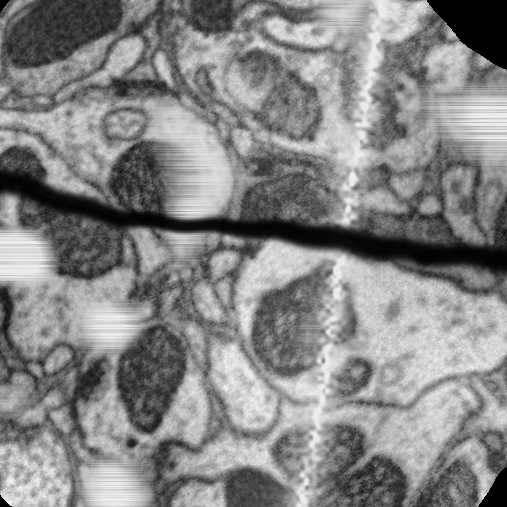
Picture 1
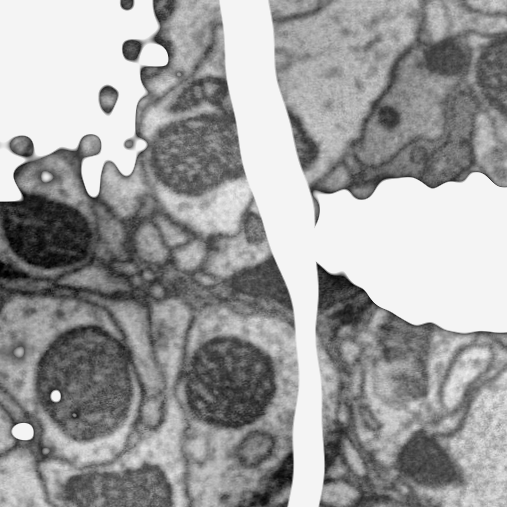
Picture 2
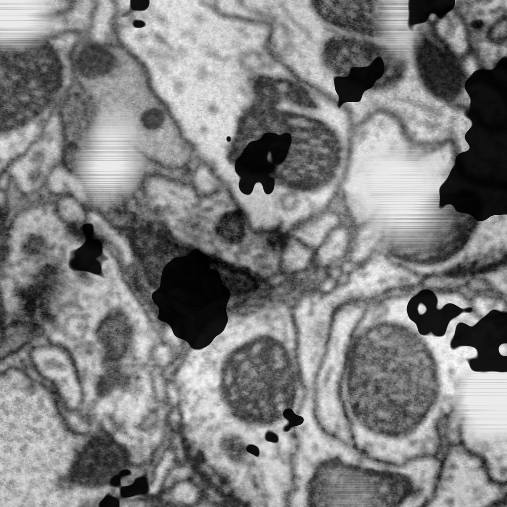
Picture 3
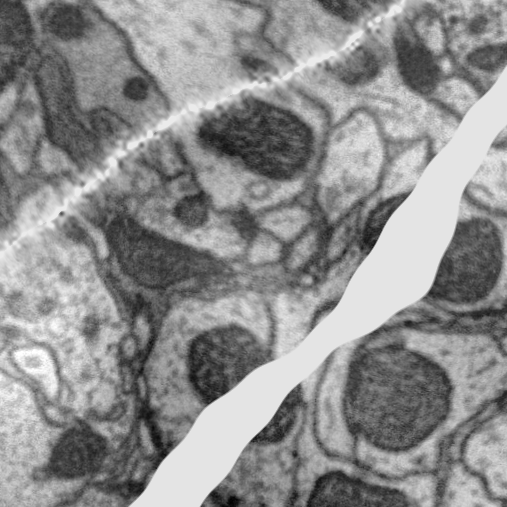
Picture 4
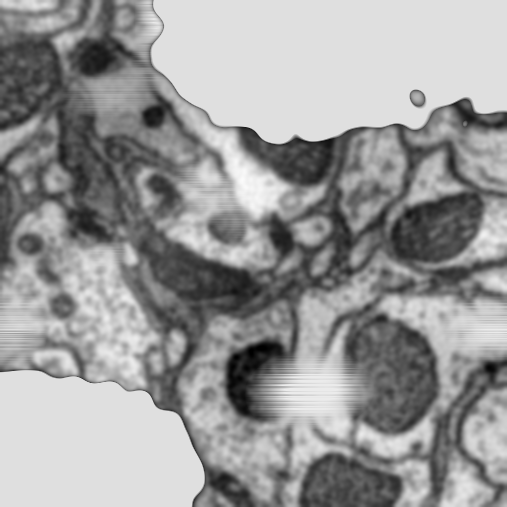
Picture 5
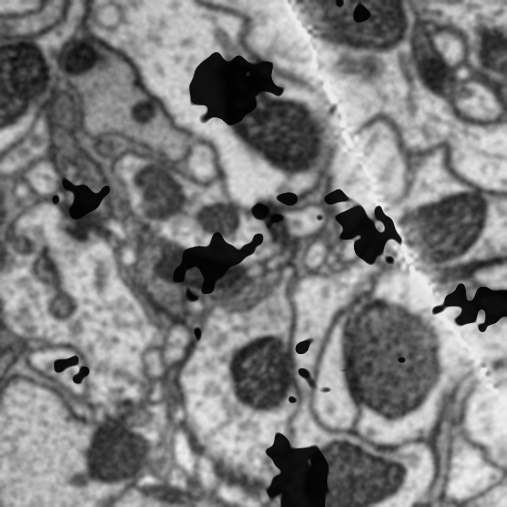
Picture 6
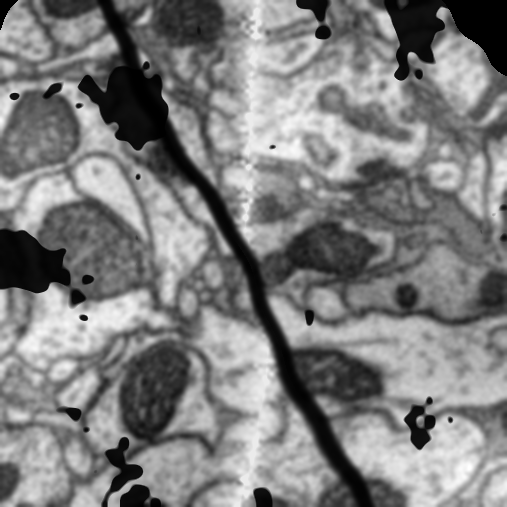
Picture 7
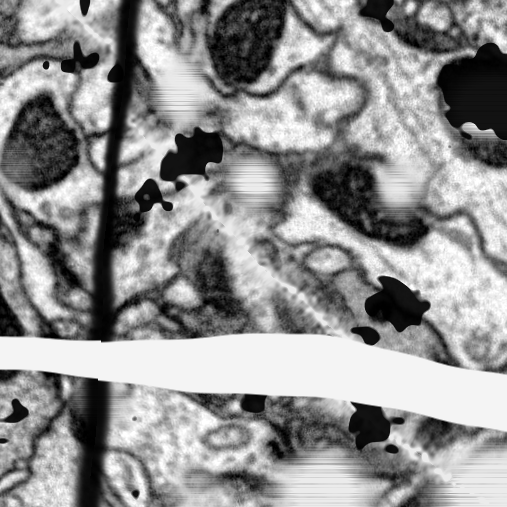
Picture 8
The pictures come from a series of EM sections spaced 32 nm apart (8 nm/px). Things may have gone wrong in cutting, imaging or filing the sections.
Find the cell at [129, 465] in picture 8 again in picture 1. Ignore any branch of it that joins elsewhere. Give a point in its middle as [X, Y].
[316, 32]

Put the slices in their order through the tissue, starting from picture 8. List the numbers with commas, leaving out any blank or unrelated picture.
8, 7, 6, 5, 4, 3, 2, 1

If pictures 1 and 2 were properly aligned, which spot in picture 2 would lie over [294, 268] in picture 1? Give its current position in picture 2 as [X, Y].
[226, 196]

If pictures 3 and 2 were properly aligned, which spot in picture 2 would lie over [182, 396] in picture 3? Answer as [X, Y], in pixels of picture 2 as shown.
[334, 395]

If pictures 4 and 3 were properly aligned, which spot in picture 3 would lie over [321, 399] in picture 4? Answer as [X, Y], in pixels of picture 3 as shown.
[320, 383]

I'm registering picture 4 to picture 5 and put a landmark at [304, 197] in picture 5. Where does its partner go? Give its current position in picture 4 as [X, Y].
[275, 188]

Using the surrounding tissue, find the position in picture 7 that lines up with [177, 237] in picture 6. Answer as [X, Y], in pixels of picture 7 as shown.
[286, 231]

